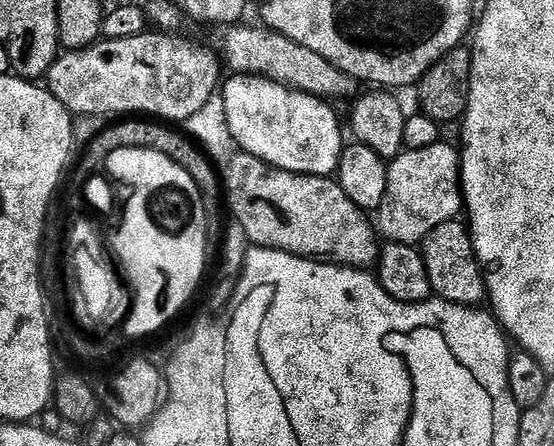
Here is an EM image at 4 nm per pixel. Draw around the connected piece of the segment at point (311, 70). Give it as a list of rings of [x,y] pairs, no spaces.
[[[237,23],[225,32],[228,34],[224,37],[222,61],[227,68],[228,65],[232,68],[233,74],[261,77],[329,103],[337,103],[343,97],[352,99],[357,96],[358,82],[346,75],[346,71],[334,67],[334,63],[322,59],[322,55],[310,51],[310,47],[302,47],[302,43],[294,43],[294,39],[286,39],[286,35],[278,35],[273,29],[255,29],[252,25],[244,24]]]

